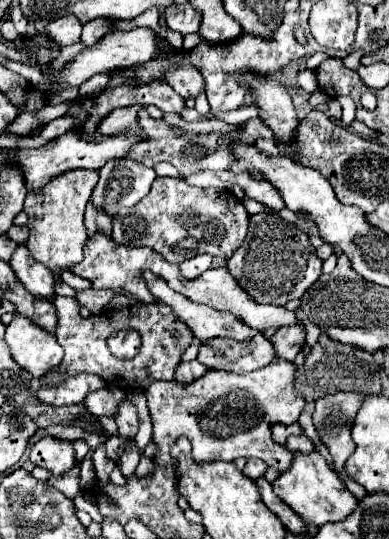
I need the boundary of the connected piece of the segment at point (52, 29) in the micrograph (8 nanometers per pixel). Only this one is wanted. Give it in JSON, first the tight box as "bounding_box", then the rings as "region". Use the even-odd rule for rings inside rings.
{"bounding_box":[47,16,83,46],"region":[[[63,16],[59,20],[49,22],[47,34],[55,40],[57,46],[69,46],[81,40],[81,28],[83,24],[75,16]]]}

